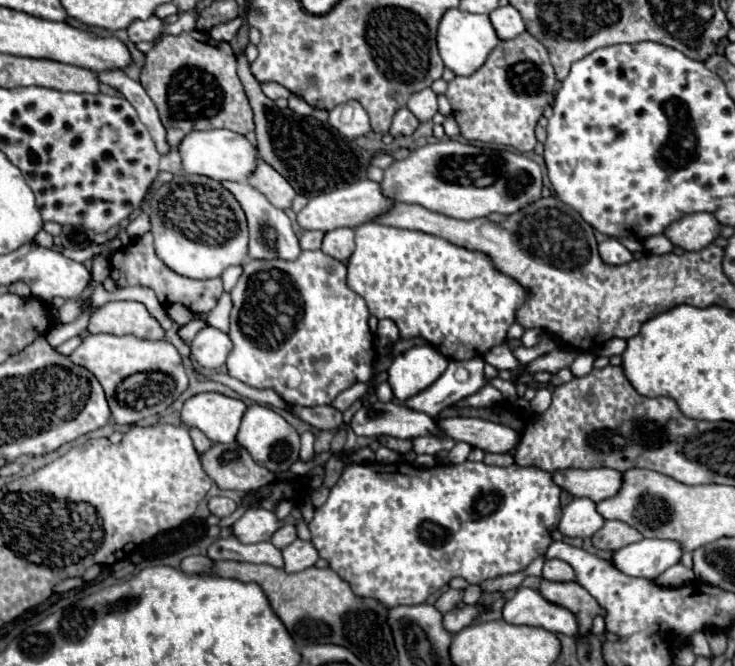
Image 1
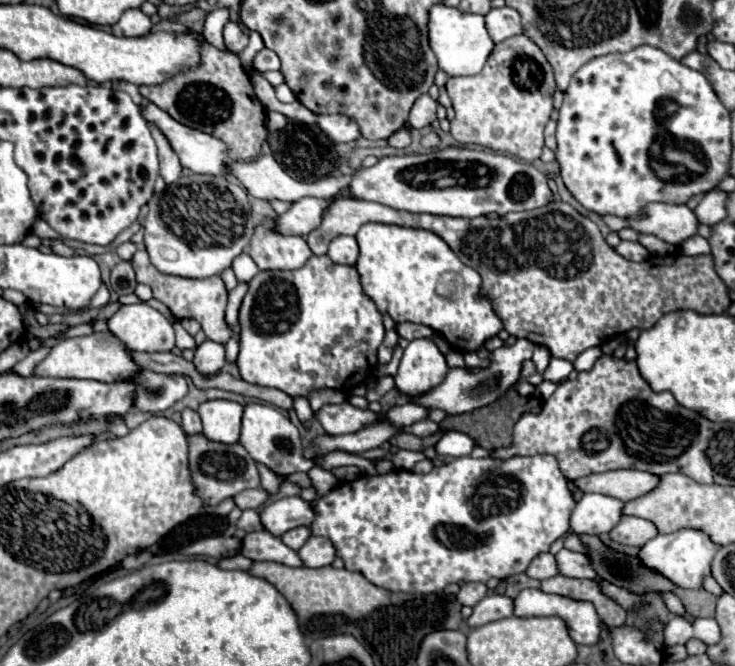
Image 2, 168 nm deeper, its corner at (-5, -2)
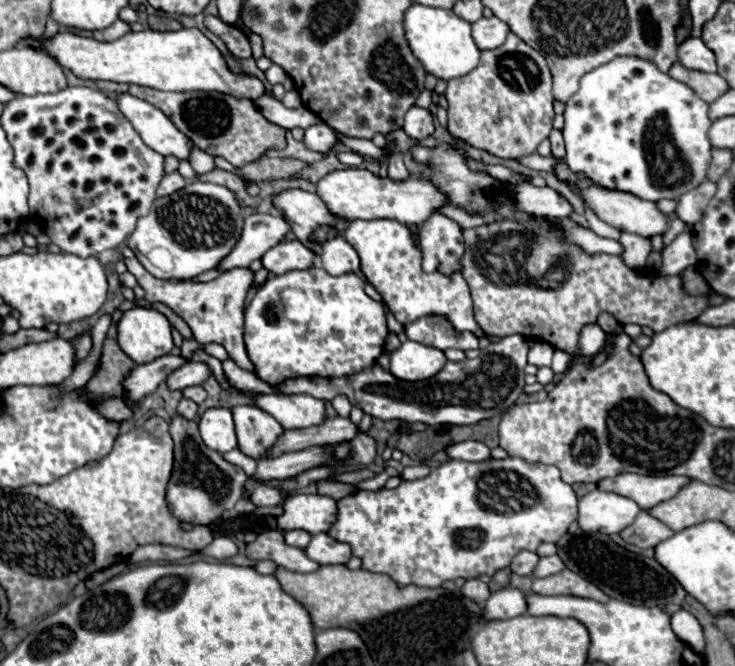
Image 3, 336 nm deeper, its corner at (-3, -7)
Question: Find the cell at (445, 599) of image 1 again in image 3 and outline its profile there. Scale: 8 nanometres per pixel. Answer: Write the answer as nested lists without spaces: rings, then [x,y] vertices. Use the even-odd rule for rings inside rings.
[[[468,579],[460,591],[462,591],[464,597],[468,597],[468,599],[472,599],[476,603],[484,603],[488,599],[488,595],[490,595],[490,589],[482,579]]]

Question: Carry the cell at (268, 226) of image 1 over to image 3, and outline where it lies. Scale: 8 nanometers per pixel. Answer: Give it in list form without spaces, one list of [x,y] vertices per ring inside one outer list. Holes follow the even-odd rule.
[[[294,239],[268,249],[262,257],[262,263],[272,275],[282,275],[296,269],[310,269],[314,265],[314,257],[316,255],[312,249],[308,249],[302,241]]]

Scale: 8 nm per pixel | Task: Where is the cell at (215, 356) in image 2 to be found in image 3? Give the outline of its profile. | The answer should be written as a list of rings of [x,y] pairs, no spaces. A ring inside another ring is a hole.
[[[190,361],[166,377],[166,387],[172,391],[182,391],[192,385],[202,385],[208,377],[210,377],[210,371],[206,363]]]

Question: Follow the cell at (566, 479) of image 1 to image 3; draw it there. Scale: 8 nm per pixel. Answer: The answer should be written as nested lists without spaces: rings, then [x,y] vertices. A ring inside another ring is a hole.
[[[622,473],[612,479],[602,479],[598,489],[612,491],[624,497],[634,499],[642,509],[652,509],[654,505],[672,499],[682,487],[686,487],[692,479],[666,475],[666,477],[652,477],[652,475],[636,475],[636,473]]]

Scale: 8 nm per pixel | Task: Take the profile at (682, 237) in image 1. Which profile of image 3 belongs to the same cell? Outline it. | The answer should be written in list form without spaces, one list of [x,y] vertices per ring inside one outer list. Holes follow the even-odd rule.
[[[556,159],[556,165],[552,169],[552,173],[556,175],[558,181],[562,181],[564,185],[570,185],[570,187],[576,187],[580,193],[582,193],[582,199],[584,203],[608,225],[620,229],[620,231],[628,231],[628,233],[638,233],[638,235],[644,235],[644,237],[652,237],[652,235],[662,235],[666,233],[668,229],[668,217],[664,213],[660,213],[656,209],[656,205],[652,201],[644,201],[632,193],[626,193],[626,191],[616,191],[616,189],[606,189],[606,187],[600,187],[600,185],[594,185],[586,175],[580,175],[580,173],[574,173],[564,159]]]

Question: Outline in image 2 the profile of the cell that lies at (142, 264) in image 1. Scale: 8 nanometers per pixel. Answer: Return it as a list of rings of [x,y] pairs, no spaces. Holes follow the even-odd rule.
[[[142,246],[138,248],[138,252],[132,258],[132,266],[134,266],[134,272],[136,272],[136,280],[142,282],[142,284],[148,284],[152,288],[152,292],[154,292],[154,298],[164,302],[178,320],[194,318],[194,320],[198,320],[202,324],[202,330],[206,332],[206,338],[222,342],[222,344],[228,342],[228,338],[232,336],[232,330],[224,322],[224,310],[226,310],[228,292],[226,292],[224,282],[222,282],[220,276],[204,278],[204,280],[190,280],[190,278],[162,274],[150,262],[150,256],[148,256],[146,248],[142,248]]]

